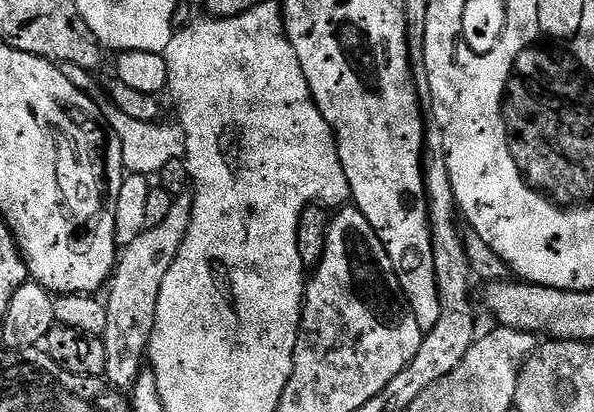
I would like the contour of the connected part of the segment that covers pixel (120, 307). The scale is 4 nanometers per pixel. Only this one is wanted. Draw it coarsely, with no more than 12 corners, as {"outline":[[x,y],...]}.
{"outline":[[192,194],[120,248],[107,284],[104,378],[147,361],[159,289],[191,225]]}

